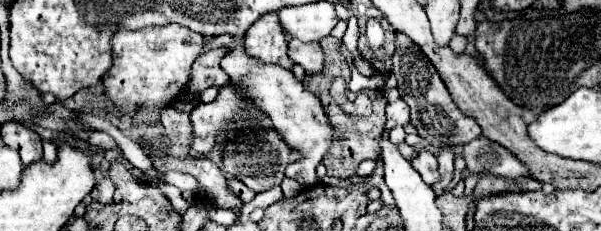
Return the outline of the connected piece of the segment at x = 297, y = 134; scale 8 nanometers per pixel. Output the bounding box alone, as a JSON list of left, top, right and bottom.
[221,41,345,187]

